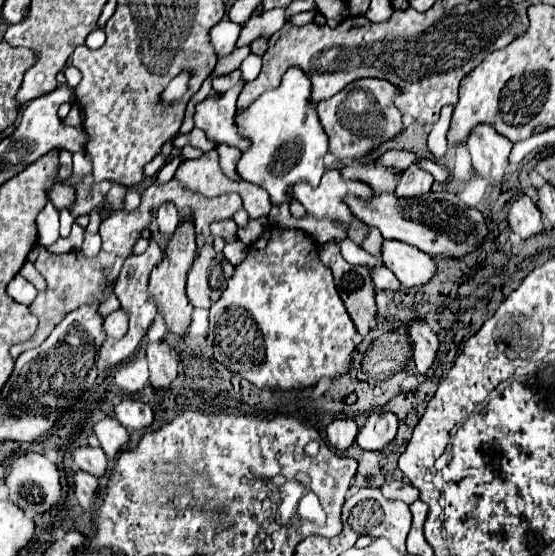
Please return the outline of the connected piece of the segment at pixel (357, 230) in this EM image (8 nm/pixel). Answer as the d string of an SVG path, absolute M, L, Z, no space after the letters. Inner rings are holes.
M326 170L318 188L312 188L308 182L298 182L290 190L290 196L296 198L308 214L316 218L334 218L350 226L348 234L356 242L360 242L368 228L364 224L358 224L350 212L346 212L346 204L342 204L342 196L370 196L370 188L366 184L358 184L358 180L344 180L340 170Z

